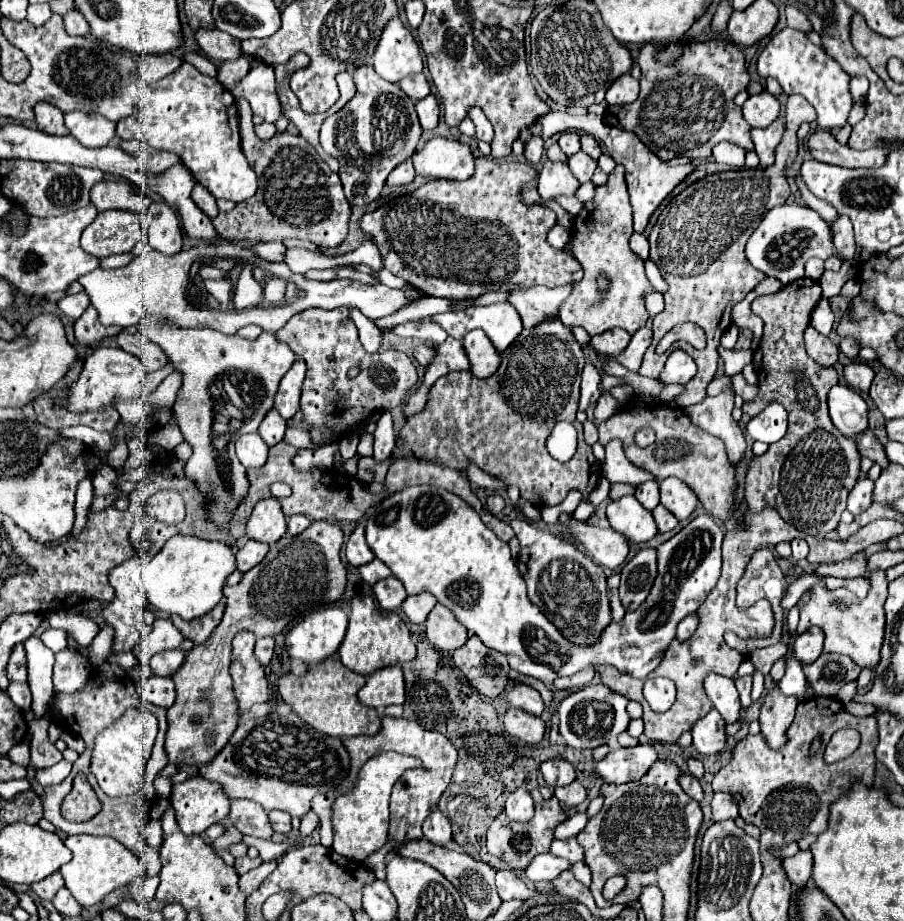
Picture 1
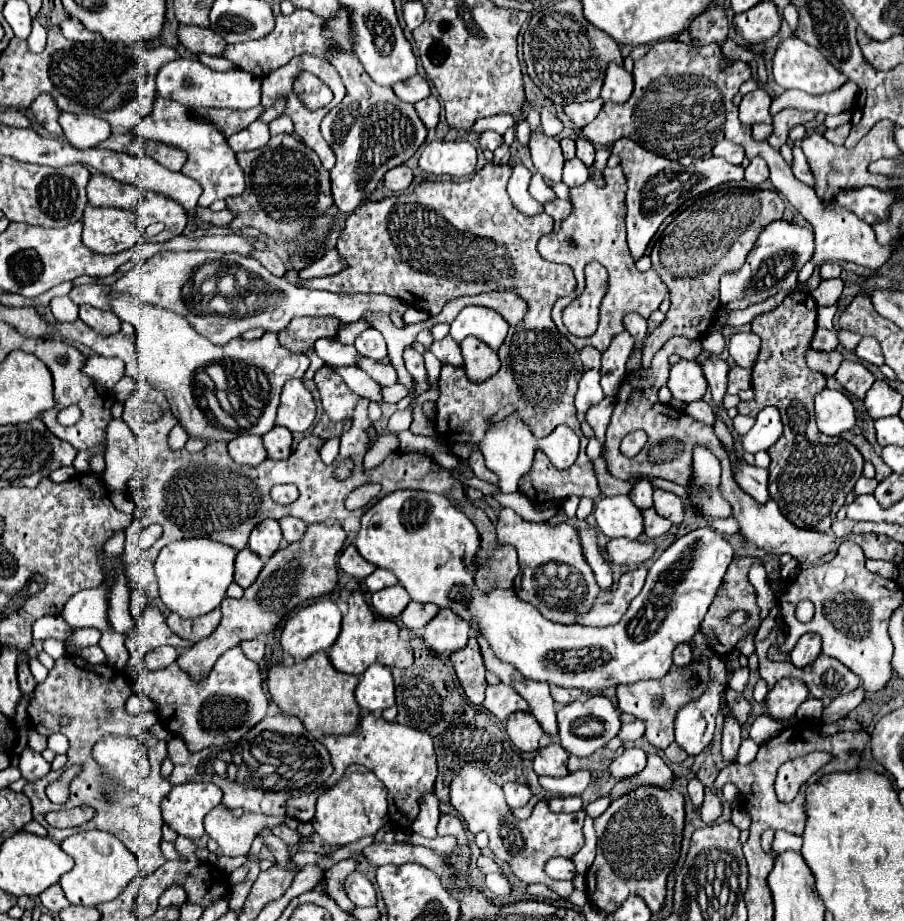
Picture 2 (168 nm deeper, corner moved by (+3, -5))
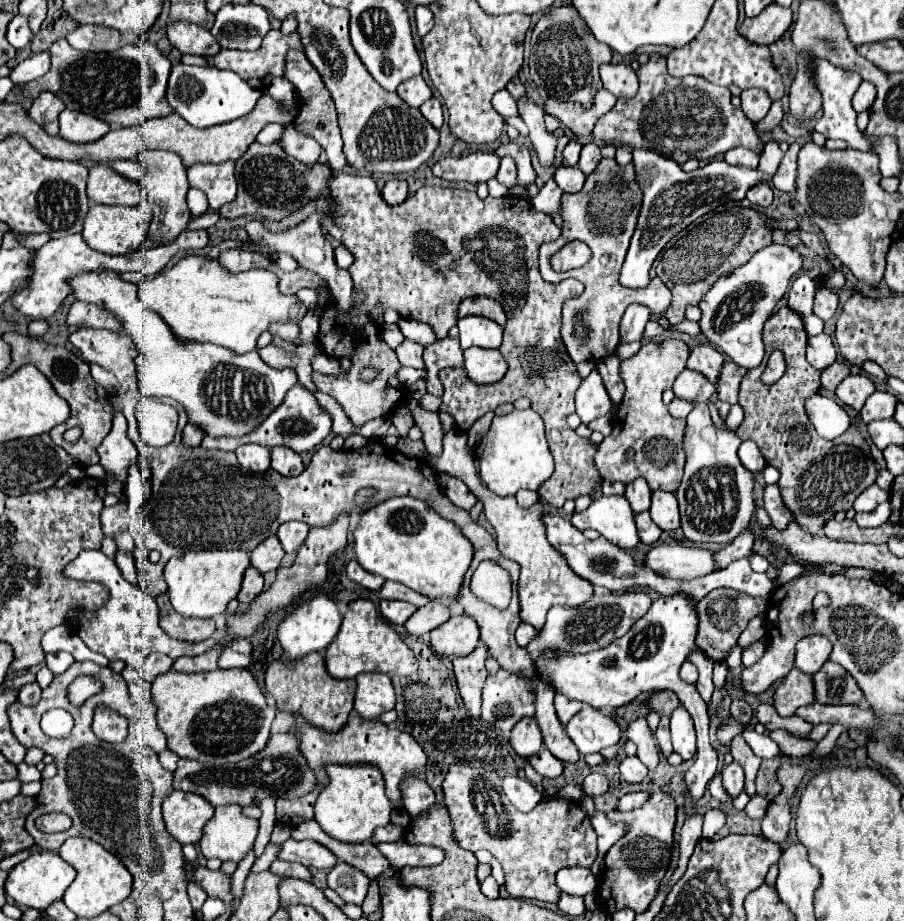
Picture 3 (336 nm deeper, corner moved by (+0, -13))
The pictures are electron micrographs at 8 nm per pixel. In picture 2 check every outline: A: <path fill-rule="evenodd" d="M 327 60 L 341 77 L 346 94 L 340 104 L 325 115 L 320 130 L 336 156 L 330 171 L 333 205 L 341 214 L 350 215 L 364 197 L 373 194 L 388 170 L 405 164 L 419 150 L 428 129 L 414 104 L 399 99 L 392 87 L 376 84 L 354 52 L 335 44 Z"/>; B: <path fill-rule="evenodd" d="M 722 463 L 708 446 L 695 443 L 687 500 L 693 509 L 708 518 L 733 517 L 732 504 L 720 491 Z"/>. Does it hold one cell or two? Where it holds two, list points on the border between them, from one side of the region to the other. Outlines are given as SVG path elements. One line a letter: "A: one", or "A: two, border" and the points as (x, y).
A: one
B: one

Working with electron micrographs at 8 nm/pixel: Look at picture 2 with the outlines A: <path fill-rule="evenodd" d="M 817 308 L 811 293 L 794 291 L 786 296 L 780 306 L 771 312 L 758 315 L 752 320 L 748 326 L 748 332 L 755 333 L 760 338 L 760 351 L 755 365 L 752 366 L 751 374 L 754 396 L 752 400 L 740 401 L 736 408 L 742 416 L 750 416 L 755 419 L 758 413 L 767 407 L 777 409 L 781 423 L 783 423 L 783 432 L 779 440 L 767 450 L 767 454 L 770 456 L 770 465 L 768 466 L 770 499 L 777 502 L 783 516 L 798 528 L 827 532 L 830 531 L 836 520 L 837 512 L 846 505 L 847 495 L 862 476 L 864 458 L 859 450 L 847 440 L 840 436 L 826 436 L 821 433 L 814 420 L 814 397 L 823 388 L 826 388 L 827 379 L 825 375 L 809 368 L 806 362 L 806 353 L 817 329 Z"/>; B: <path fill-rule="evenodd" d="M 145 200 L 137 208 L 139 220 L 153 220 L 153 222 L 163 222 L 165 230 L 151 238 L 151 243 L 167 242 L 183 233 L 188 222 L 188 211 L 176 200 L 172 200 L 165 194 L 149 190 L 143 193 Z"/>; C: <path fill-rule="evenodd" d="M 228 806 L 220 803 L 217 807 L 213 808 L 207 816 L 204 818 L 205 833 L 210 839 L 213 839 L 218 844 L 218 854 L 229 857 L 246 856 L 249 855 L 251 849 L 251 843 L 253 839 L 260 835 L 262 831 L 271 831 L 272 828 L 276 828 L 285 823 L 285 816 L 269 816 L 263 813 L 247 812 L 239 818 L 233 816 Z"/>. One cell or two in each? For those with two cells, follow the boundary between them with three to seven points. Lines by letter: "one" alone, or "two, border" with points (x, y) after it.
A: one
B: one
C: one

